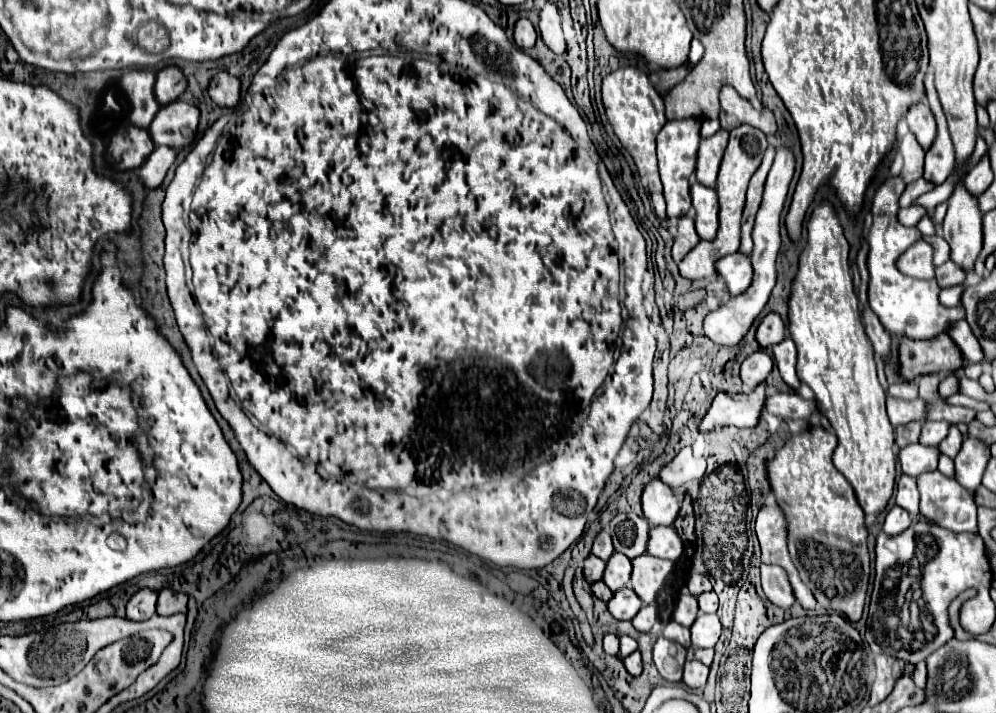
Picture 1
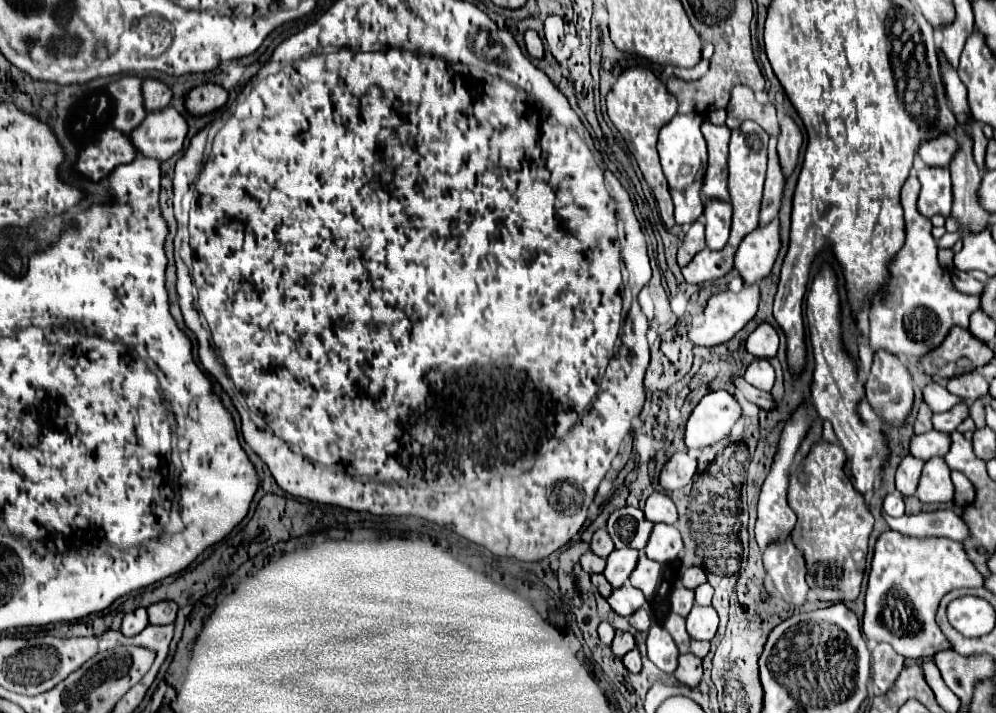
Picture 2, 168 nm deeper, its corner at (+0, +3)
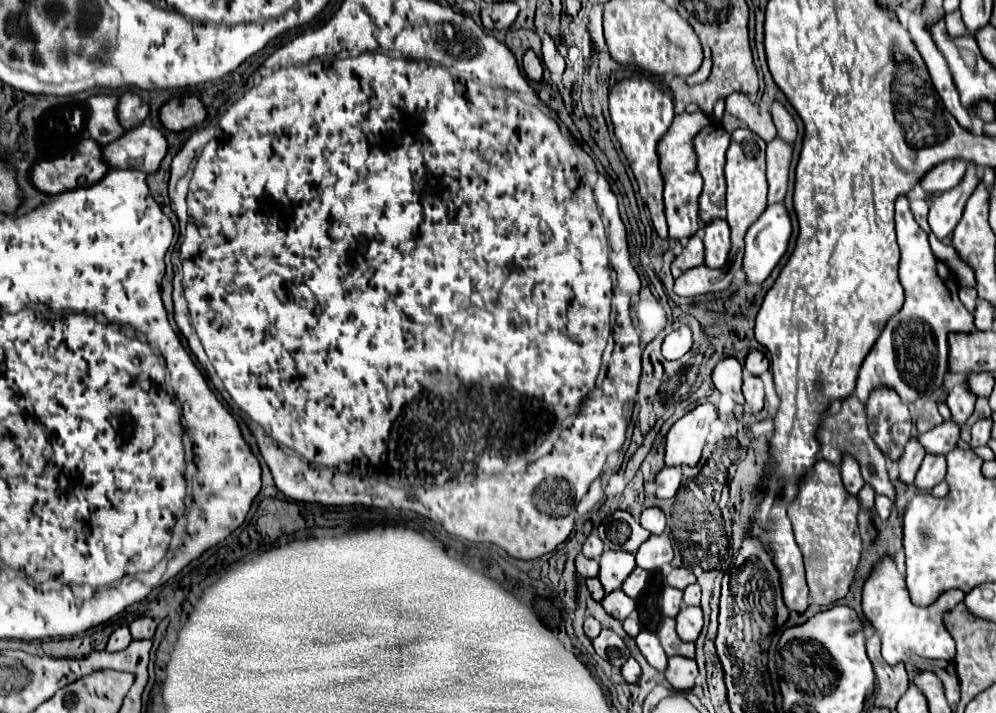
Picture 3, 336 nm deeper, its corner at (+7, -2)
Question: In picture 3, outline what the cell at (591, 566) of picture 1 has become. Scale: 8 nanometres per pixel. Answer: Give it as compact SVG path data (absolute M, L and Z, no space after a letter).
M583 554L577 556L575 566L577 566L577 572L579 572L581 576L585 576L585 578L593 578L593 576L597 576L597 572L599 572L597 560L589 560L589 558L585 558Z

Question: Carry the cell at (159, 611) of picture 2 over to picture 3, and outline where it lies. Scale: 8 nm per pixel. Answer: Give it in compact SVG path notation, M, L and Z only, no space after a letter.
M137 618L129 624L129 630L131 630L131 636L137 640L153 638L153 634L157 630L157 622L153 618Z

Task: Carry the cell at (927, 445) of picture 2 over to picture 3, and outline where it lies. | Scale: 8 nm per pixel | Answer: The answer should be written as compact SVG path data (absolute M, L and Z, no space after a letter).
M951 420L949 422L943 422L941 426L935 426L929 432L921 434L919 436L919 444L923 444L923 448L925 448L927 454L943 456L943 454L951 452L957 446L959 430L961 428L957 424L953 424Z

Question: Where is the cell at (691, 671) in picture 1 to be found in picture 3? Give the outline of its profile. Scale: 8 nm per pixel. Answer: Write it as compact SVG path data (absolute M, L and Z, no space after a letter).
M671 656L669 666L665 670L665 678L675 690L691 690L697 678L695 660L683 656Z

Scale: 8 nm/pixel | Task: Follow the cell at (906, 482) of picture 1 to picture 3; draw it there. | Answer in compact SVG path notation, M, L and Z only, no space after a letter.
M917 438L911 440L911 442L907 442L905 452L903 452L903 456L899 458L899 462L897 462L897 466L899 466L899 480L901 480L903 484L913 484L915 474L917 474L921 462L923 462L923 458L925 458L923 452L925 452L925 450L923 450L921 444L917 442Z

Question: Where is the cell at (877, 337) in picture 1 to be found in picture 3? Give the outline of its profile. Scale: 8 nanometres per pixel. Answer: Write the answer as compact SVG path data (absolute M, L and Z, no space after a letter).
M879 384L867 398L865 414L871 438L891 462L897 462L911 436L907 404L899 400L899 394L893 388Z

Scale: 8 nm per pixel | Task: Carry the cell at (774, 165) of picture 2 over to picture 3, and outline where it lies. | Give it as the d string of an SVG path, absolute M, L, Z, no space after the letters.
M775 138L767 144L767 182L769 182L767 206L777 204L785 198L791 152L793 152L793 148L787 142L783 142L781 138Z

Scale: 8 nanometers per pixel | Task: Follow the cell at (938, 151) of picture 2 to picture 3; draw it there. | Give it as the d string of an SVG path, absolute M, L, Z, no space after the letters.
M947 160L937 164L931 168L931 172L927 172L927 176L923 176L921 186L927 194L943 194L961 182L965 168L967 164L963 160Z

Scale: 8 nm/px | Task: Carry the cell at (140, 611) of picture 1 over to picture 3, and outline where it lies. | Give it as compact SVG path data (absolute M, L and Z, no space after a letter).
M119 626L119 628L111 634L111 638L109 638L109 642L107 642L107 650L109 650L109 652L123 650L123 648L129 646L129 642L131 642L131 632L129 632L129 628L127 628L127 626Z

